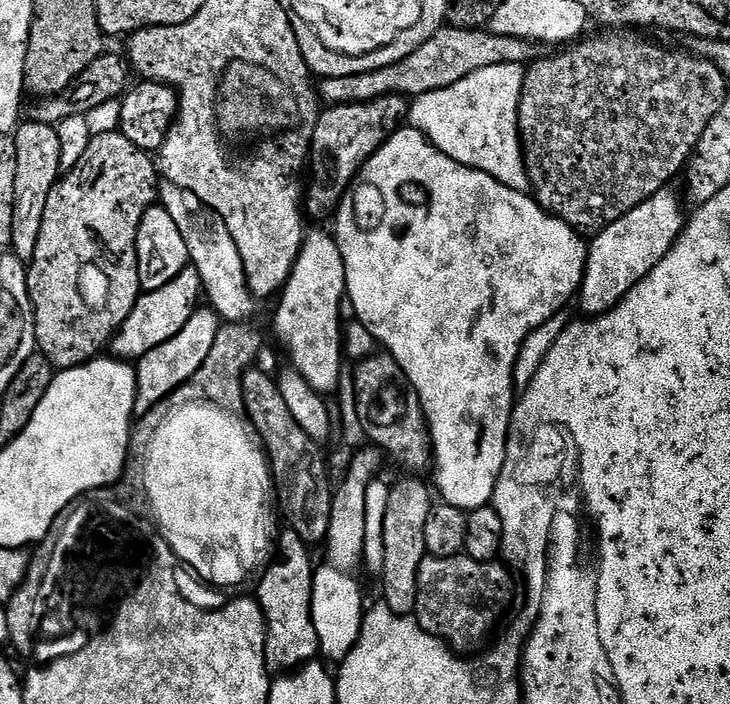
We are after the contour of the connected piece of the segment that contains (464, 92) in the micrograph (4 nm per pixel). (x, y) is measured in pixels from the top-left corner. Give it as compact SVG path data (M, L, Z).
M523 64L486 66L486 70L478 70L462 78L454 82L454 86L430 90L411 101L407 123L423 132L439 152L446 153L452 160L466 165L467 168L476 168L479 172L486 172L498 182L514 190L528 192L530 188L528 165L520 135L520 99L524 93L525 71Z

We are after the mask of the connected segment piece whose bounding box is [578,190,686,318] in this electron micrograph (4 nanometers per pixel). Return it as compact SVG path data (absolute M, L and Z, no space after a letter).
M672 190L654 194L634 210L630 210L614 223L601 227L600 238L588 249L588 266L584 269L584 280L580 283L578 301L588 318L601 316L619 304L620 299L638 282L666 258L666 254L676 244L684 231L686 214L678 197Z

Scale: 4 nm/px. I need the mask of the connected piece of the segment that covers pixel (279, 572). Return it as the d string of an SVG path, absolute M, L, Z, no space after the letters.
M292 544L285 546L284 556L278 557L276 565L274 564L275 560L263 573L265 592L258 596L258 603L264 609L268 623L266 628L270 637L270 643L266 648L268 667L272 670L276 668L288 670L293 667L291 664L295 662L296 656L308 656L312 651L315 653L320 646L311 618L314 568L308 565L307 554L299 552Z

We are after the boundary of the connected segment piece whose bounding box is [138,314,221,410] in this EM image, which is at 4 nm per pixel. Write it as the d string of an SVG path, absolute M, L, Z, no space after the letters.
M193 314L190 322L175 336L169 336L155 345L138 364L138 404L141 409L152 410L161 401L167 401L175 388L180 388L191 376L199 373L200 367L206 362L214 346L221 325L208 324L204 316Z

